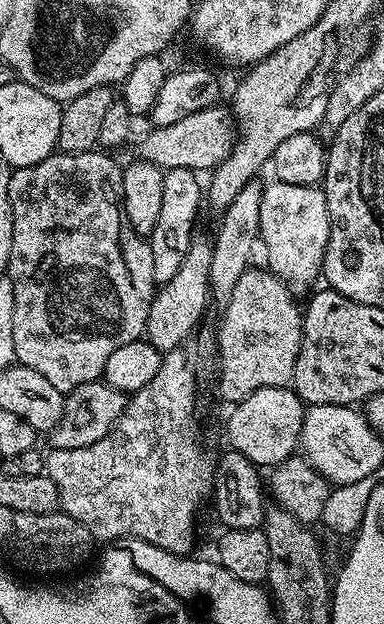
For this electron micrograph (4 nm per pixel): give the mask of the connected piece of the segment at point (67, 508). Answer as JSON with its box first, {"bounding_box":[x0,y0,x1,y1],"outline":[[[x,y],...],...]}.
{"bounding_box":[45,417,208,556],"outline":[[[190,417],[190,427],[180,433],[146,433],[142,439],[128,439],[122,427],[122,418],[112,431],[89,447],[50,449],[46,454],[45,474],[56,483],[59,506],[77,522],[83,523],[100,543],[113,543],[124,538],[136,538],[152,543],[172,554],[189,556],[196,541],[196,513],[208,491],[204,481],[204,461],[200,447],[198,417]]]}

